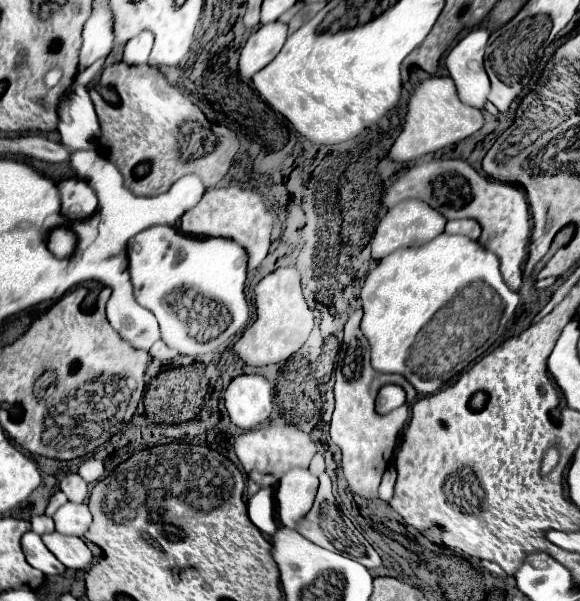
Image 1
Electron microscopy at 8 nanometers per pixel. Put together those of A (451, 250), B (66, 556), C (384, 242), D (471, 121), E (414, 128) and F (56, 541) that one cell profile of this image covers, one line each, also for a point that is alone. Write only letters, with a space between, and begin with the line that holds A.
A
B F
C
D E

